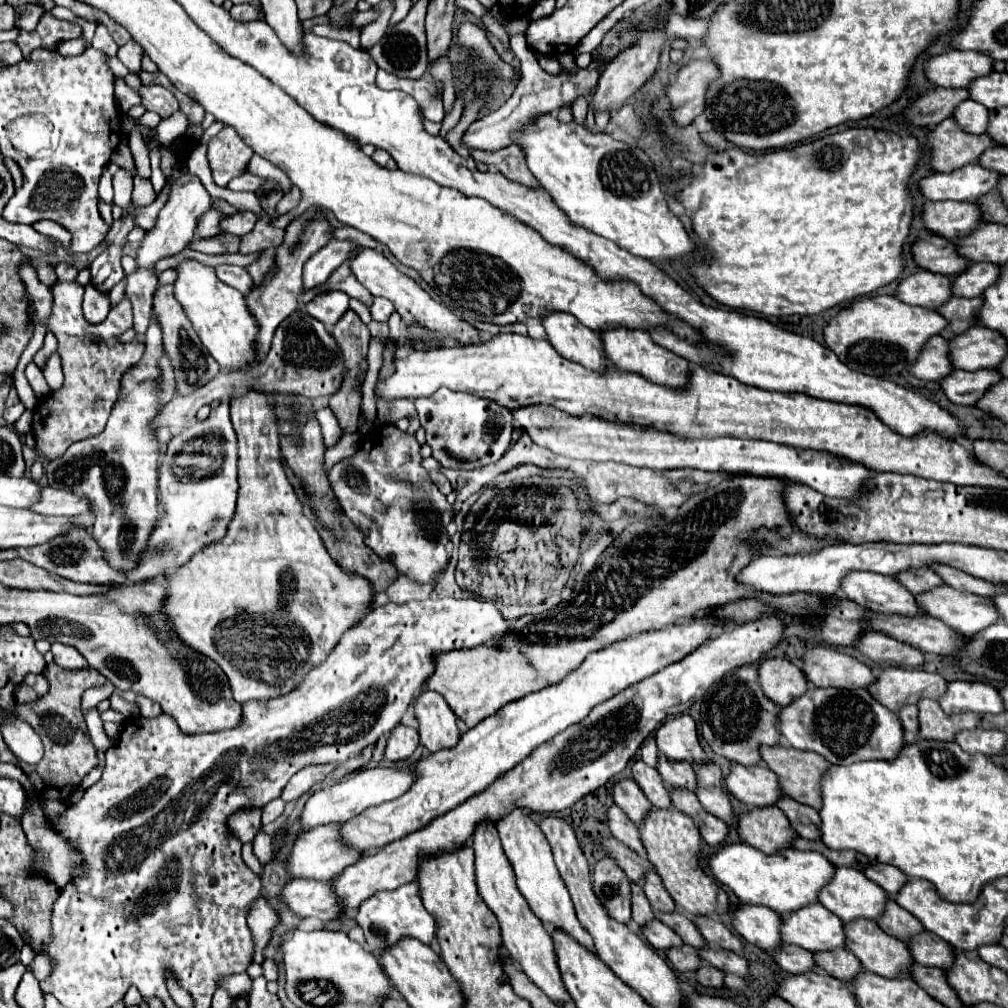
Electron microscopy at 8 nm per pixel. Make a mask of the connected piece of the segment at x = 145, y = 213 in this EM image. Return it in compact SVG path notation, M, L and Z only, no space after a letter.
M165 185L165 189L161 191L159 199L153 201L151 205L147 207L141 207L139 211L133 213L133 221L135 221L135 227L141 227L141 229L151 229L155 225L155 219L157 219L157 213L161 211L161 207L165 205L167 201L167 195L169 195L169 185Z

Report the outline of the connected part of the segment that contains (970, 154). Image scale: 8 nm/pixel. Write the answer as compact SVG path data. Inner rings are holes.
M951 117L941 121L933 127L933 131L927 133L927 147L931 149L931 169L941 173L949 173L963 165L975 163L979 155L993 145L995 143L987 135L963 133L961 129L957 129Z

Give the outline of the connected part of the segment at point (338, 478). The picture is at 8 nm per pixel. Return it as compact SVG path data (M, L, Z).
M395 425L375 429L365 445L349 459L343 459L329 471L329 483L347 517L363 533L365 543L383 561L391 561L399 573L427 583L437 577L449 557L445 551L445 527L453 519L453 507L445 495L431 483L421 467L419 443L415 437L399 431Z

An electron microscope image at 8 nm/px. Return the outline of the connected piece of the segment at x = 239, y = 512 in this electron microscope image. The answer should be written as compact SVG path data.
M247 391L245 395L231 399L231 421L233 421L233 429L237 433L237 449L239 449L237 451L237 455L239 455L239 497L237 497L235 515L233 515L233 519L227 527L227 533L221 541L201 549L175 575L167 577L169 597L165 601L165 613L169 615L169 621L175 625L179 637L189 647L193 647L199 653L211 657L225 671L235 701L245 703L245 701L251 701L251 699L271 699L271 697L283 695L283 687L289 683L289 679L291 679L289 689L295 689L295 685L299 685L299 681L303 681L303 677L311 671L311 667L319 665L319 661L325 661L327 653L331 653L331 649L335 647L335 641L339 641L341 633L345 633L351 625L361 621L363 615L367 615L369 601L371 601L373 593L371 593L371 587L367 585L367 581L363 581L363 577L351 577L339 565L335 565L335 561L331 561L327 549L323 549L323 541L321 541L317 529L303 515L301 501L297 499L297 495L295 495L293 487L289 485L287 475L283 471L283 459L281 459L281 449L279 449L279 433L277 433L277 425L275 425L271 407L267 403L267 397L259 391Z

